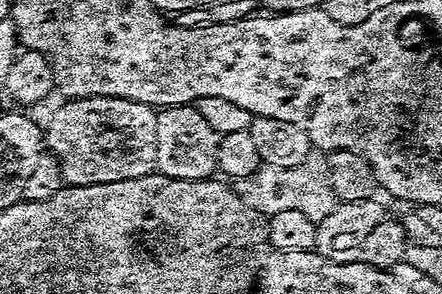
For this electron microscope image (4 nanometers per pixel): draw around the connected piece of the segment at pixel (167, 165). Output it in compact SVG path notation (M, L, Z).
M165 103L153 114L152 168L168 177L204 177L215 166L217 133L189 103Z

